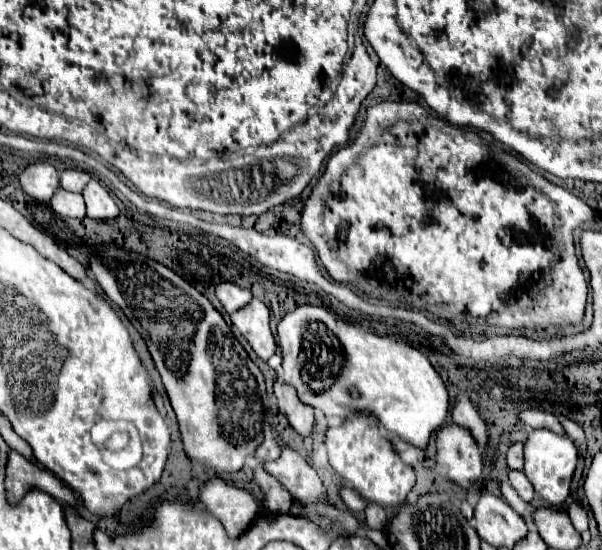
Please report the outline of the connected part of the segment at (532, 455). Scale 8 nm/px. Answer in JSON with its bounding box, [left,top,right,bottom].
[525,428,577,508]

